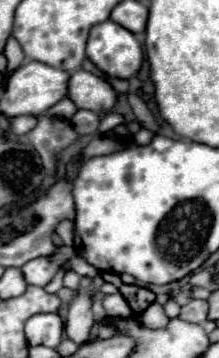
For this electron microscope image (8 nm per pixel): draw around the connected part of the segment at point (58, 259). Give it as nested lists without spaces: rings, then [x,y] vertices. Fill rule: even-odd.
[[[62,244],[62,246],[58,246],[58,250],[52,256],[40,256],[40,258],[26,262],[22,266],[22,270],[26,274],[26,282],[34,284],[34,286],[46,286],[54,278],[54,274],[66,266],[66,262],[72,256],[76,256],[76,250]]]

